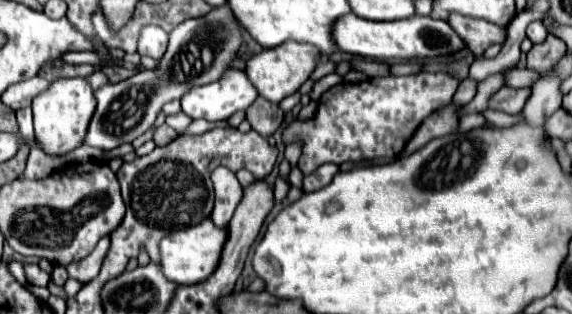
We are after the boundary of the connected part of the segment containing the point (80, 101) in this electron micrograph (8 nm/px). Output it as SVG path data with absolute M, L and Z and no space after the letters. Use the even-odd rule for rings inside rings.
M85 77L73 79L55 79L49 87L33 99L33 123L35 137L41 143L41 149L49 155L65 155L81 145L85 137L85 127L95 111L95 95L91 83Z

